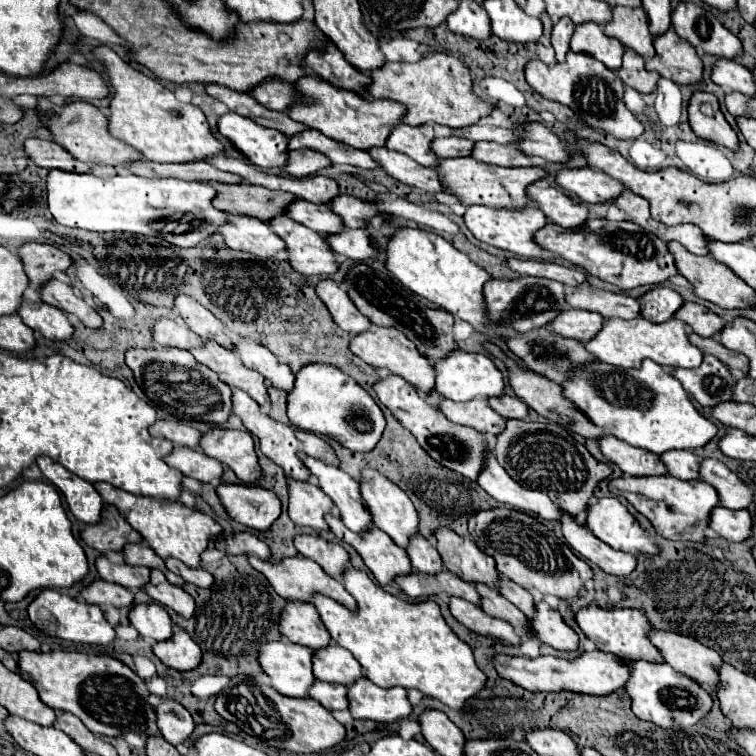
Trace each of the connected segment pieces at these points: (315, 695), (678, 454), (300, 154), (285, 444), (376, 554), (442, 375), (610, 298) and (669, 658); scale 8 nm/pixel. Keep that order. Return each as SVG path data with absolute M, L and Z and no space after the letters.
M315 682L309 688L309 696L327 710L347 710L347 688L343 684Z
M671 450L671 454L661 456L665 466L669 468L669 474L681 480L697 480L699 478L699 458L693 452L681 452L681 450Z
M299 148L289 152L285 172L289 172L291 176L311 176L327 166L331 166L331 160L327 160L325 154L311 148Z
M233 388L231 400L233 400L233 412L235 412L237 416L241 416L241 422L245 424L245 428L259 438L259 442L261 442L261 452L263 452L267 458L271 458L277 466L281 466L287 476L291 476L291 478L295 478L295 480L313 482L313 478L307 474L307 468L303 468L303 462L299 462L297 452L303 450L303 452L311 454L313 458L321 458L321 460L323 460L325 452L331 452L331 454L333 454L333 450L327 446L327 442L323 442L319 436L315 436L315 434L311 434L311 432L305 432L305 430L295 428L295 426L291 426L291 424L283 424L283 422L273 420L271 416L263 414L263 412L261 412L261 406L259 406L253 398L249 398L249 394L245 394L245 392L239 390L239 388Z
M333 512L327 514L327 524L339 540L351 544L357 550L357 554L363 558L363 562L367 564L367 568L381 586L393 582L397 574L411 572L411 562L407 560L407 552L395 546L395 542L391 542L391 538L387 538L387 534L383 534L379 528L371 526L359 534L351 532L343 524L343 520Z
M455 350L447 360L435 362L437 384L435 390L453 402L469 402L473 398L497 398L505 394L503 374L497 370L491 358L483 354L467 354L463 350Z
M587 284L579 286L579 290L567 290L567 304L573 308L599 312L603 318L631 320L631 318L637 318L641 312L637 298L625 296L625 294L613 294L605 290L591 292Z
M649 630L647 638L673 670L689 676L701 686L713 688L719 682L715 666L719 666L719 662L723 660L719 660L719 654L715 654L715 650L671 630Z

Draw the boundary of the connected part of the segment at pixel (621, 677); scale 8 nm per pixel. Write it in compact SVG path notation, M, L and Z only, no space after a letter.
M599 650L583 652L573 660L559 658L559 656L537 656L537 658L523 658L523 656L509 656L509 654L497 654L493 656L493 666L497 674L515 686L521 686L529 692L577 692L577 694L593 694L593 696L605 696L615 692L617 688L623 688L629 678L629 666L613 658L611 654L603 654Z

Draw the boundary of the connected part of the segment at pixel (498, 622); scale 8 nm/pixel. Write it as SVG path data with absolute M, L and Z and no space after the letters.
M453 596L449 600L449 610L463 626L467 626L469 630L473 630L477 634L493 636L493 638L499 638L509 644L519 644L519 634L515 632L515 628L509 622L505 622L501 618L491 618L477 604L471 604L463 598Z

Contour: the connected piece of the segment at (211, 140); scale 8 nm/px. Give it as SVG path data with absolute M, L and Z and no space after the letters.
M107 46L97 48L95 56L105 62L113 86L113 100L109 106L109 130L115 138L137 146L145 160L151 162L187 164L223 154L223 144L211 134L207 118L197 106L179 102L175 94L167 90L159 80L153 80L131 68Z

